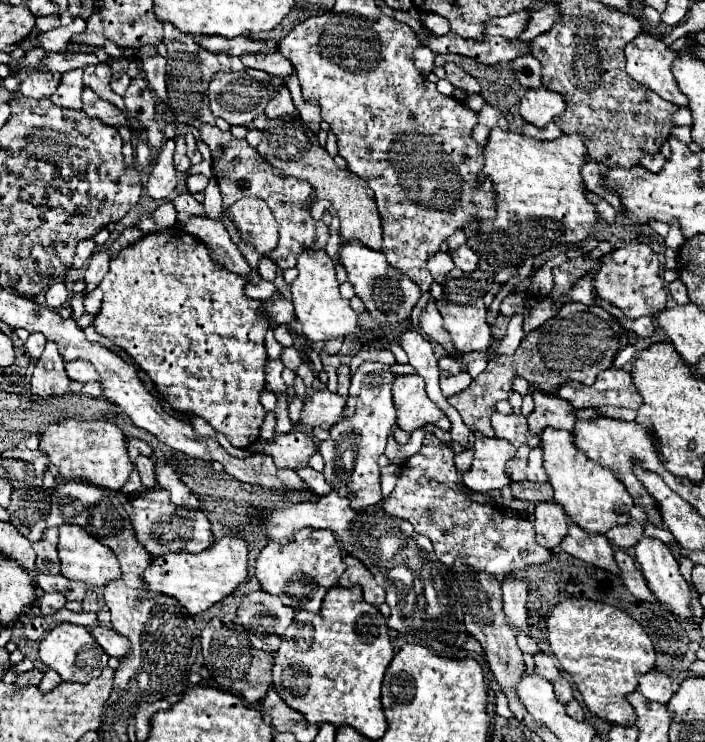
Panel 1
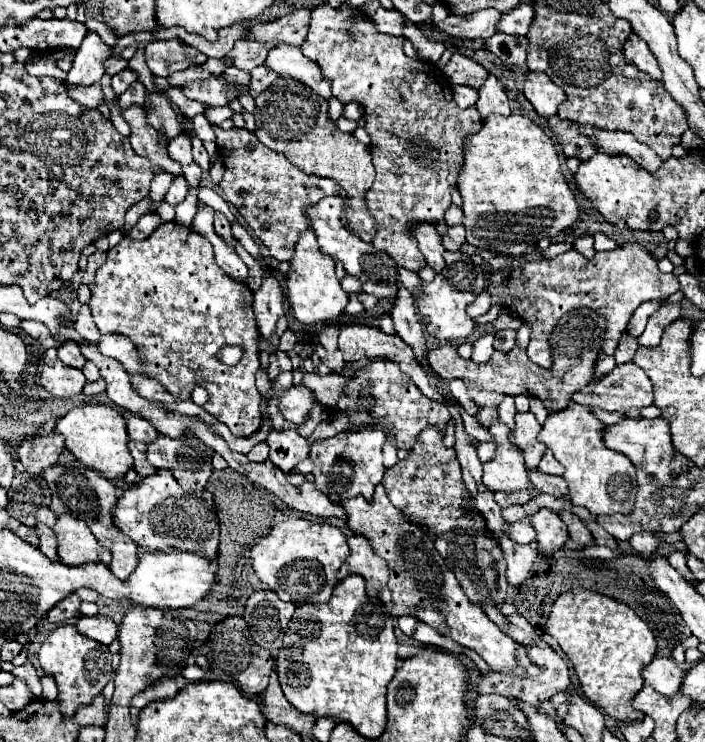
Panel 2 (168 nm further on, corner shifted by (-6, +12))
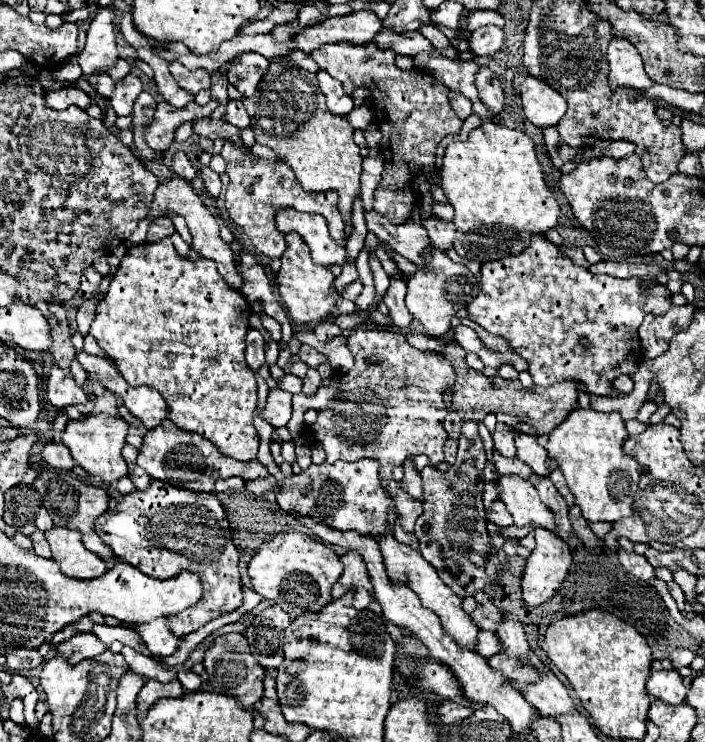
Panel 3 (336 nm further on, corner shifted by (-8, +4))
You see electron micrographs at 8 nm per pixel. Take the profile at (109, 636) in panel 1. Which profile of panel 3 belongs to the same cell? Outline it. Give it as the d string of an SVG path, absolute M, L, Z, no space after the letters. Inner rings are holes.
M86 632L86 634L76 634L70 640L62 642L56 646L56 652L60 656L66 656L70 664L78 664L86 658L94 658L106 650L106 644L102 644L96 634Z

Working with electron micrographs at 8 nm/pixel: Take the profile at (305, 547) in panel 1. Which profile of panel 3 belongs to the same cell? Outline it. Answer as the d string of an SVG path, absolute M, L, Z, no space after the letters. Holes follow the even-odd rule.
M298 530L276 534L248 562L248 576L252 580L252 588L262 598L276 600L278 606L290 614L290 618L296 618L304 612L320 612L332 600L330 590L340 578L340 574L342 562L332 552L332 548Z

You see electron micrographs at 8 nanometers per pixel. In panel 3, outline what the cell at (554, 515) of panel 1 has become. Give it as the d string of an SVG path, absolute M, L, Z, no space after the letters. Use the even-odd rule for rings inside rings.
M536 528L534 534L536 534L536 548L528 556L526 568L522 574L522 602L530 608L542 606L544 602L554 598L554 594L560 590L566 574L570 572L570 564L572 564L570 548L562 538L558 538L552 532L546 532L544 528Z

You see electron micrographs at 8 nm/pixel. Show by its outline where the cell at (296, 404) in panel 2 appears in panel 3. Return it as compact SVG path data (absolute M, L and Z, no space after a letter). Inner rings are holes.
M270 388L268 392L268 398L266 398L266 406L264 410L260 412L260 416L274 428L280 428L280 426L286 426L288 420L290 420L290 414L292 414L292 394L290 392L284 392L280 388Z

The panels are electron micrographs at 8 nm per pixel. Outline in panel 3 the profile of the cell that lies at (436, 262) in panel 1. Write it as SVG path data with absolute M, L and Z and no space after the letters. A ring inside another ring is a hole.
M374 210L364 212L364 220L368 226L368 232L372 232L380 242L388 244L394 252L402 254L416 266L424 266L424 258L420 256L420 252L430 246L430 238L424 226L414 222L390 224L390 220L386 220Z

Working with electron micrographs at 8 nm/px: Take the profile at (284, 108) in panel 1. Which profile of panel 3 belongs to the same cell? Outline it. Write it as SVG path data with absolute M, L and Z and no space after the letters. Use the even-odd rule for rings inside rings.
M248 52L240 56L240 60L230 66L228 70L228 82L242 94L242 96L252 96L256 92L258 82L268 70L268 60L264 56L258 56L254 52Z

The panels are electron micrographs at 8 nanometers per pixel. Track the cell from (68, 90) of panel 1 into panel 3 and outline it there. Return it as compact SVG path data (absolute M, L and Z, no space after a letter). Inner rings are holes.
M96 14L90 22L88 28L88 40L86 48L78 54L80 68L84 76L92 76L96 70L106 72L110 66L116 64L118 60L118 50L116 50L116 30L118 18L116 14Z

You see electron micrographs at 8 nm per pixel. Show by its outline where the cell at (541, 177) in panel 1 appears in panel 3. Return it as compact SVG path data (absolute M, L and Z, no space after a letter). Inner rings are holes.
M482 122L464 142L450 142L442 156L440 188L454 208L454 250L480 264L520 254L532 234L544 234L558 222L560 206L544 182L532 140L496 122Z

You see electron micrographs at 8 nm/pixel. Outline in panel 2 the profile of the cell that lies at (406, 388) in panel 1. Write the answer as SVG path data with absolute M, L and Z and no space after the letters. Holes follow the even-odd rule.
M377 359L362 366L356 374L356 378L346 386L344 396L338 400L338 408L348 412L352 422L354 422L354 430L358 428L370 428L376 426L374 422L378 418L382 418L386 424L382 426L386 432L396 436L396 444L398 448L410 450L412 444L416 442L416 436L428 426L436 426L440 432L444 432L446 422L450 420L450 412L442 402L430 400L426 398L420 388L410 380L408 374L400 372L400 368L396 368L396 364L385 359Z

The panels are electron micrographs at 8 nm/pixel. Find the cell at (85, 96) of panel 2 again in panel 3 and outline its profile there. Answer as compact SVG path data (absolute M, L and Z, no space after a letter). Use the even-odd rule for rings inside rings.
M64 88L60 92L46 92L44 102L52 110L66 110L68 106L78 106L78 108L86 110L92 104L88 94L82 92L80 88Z

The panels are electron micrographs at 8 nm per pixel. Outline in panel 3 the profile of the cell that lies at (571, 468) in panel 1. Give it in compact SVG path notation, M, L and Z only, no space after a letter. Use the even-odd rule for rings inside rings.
M574 408L570 416L548 434L546 450L558 462L568 488L576 496L582 516L588 522L616 522L632 516L632 500L638 490L640 468L638 462L622 450L628 432L618 412L596 412L592 408Z

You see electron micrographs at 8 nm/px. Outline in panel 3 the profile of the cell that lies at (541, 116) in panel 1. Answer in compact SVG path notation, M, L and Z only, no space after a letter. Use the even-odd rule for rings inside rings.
M528 76L520 86L520 98L526 118L540 128L556 126L566 112L566 100L544 80Z

